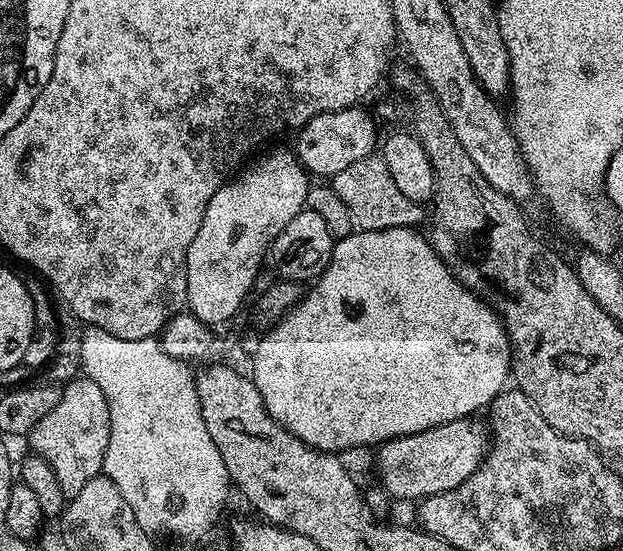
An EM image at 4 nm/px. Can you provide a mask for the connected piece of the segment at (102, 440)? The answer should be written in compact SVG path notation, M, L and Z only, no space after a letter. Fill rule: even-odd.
M79 376L61 387L56 408L52 408L52 412L48 412L48 416L41 418L36 428L30 430L29 449L52 464L52 472L56 472L56 480L60 480L60 488L67 499L72 499L84 484L88 484L88 480L102 474L109 431L108 400L104 400L100 384Z

